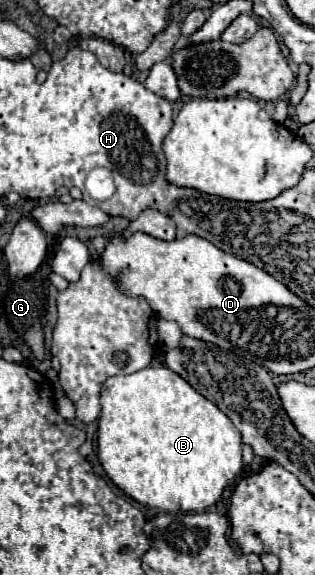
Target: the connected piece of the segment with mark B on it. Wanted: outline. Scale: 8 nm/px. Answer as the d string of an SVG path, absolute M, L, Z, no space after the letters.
M147 366L127 376L111 376L101 390L97 456L107 476L133 500L163 512L205 512L241 472L241 432L187 380L167 366Z

